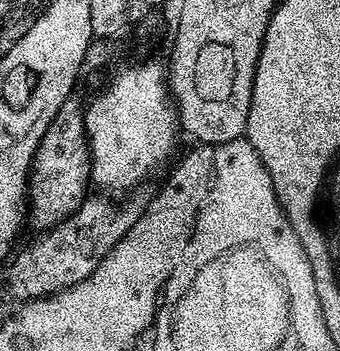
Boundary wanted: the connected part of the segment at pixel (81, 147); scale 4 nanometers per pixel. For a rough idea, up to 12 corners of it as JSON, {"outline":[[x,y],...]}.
{"outline":[[60,106],[27,175],[39,232],[88,197],[91,148],[80,107]]}

